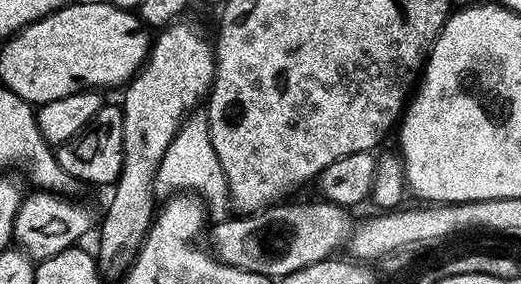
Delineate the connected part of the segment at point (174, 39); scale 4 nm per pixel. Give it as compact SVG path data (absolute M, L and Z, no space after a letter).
M179 20L174 24L168 25L166 29L162 31L163 34L160 38L154 39L151 53L143 67L130 82L126 83L125 89L122 91L123 99L121 99L121 105L123 107L123 123L125 124L125 144L123 145L123 171L119 177L118 182L114 183L113 190L115 190L115 196L111 200L111 204L107 210L107 219L103 222L103 239L99 242L99 248L97 250L97 258L107 258L107 262L111 262L111 266L123 266L128 267L131 265L138 249L143 245L143 239L147 237L152 221L157 213L157 205L155 206L155 194L157 195L157 175L159 172L159 165L161 160L165 156L165 152L169 148L169 144L177 136L180 126L183 125L185 119L196 109L195 106L204 101L210 95L211 84L215 81L215 51L212 43L207 42L207 38L198 30L195 26L190 26L187 20Z

